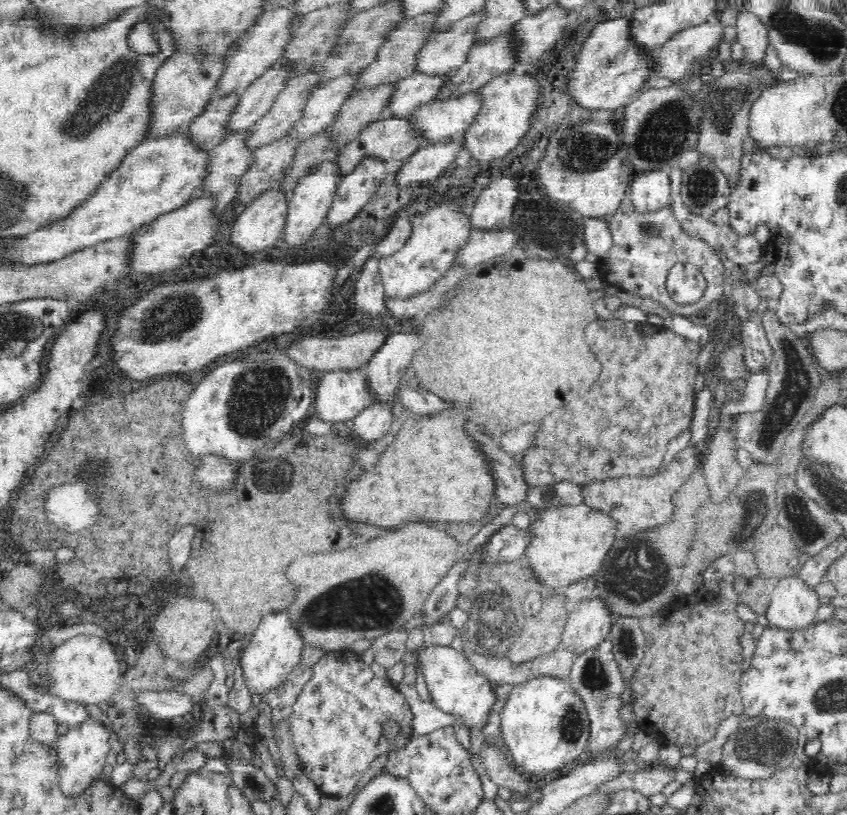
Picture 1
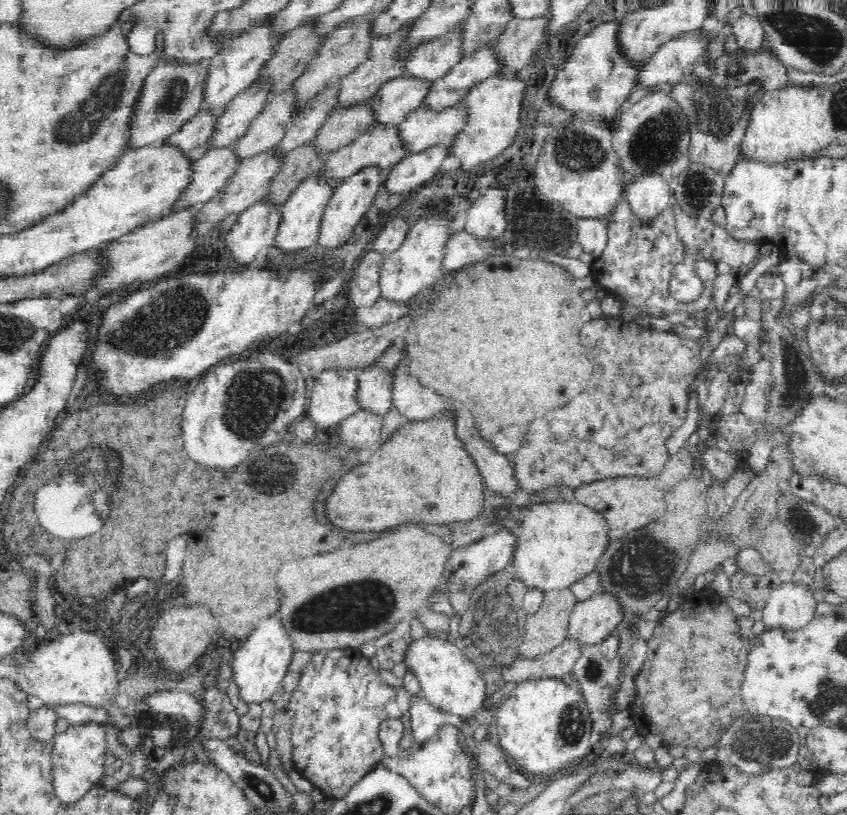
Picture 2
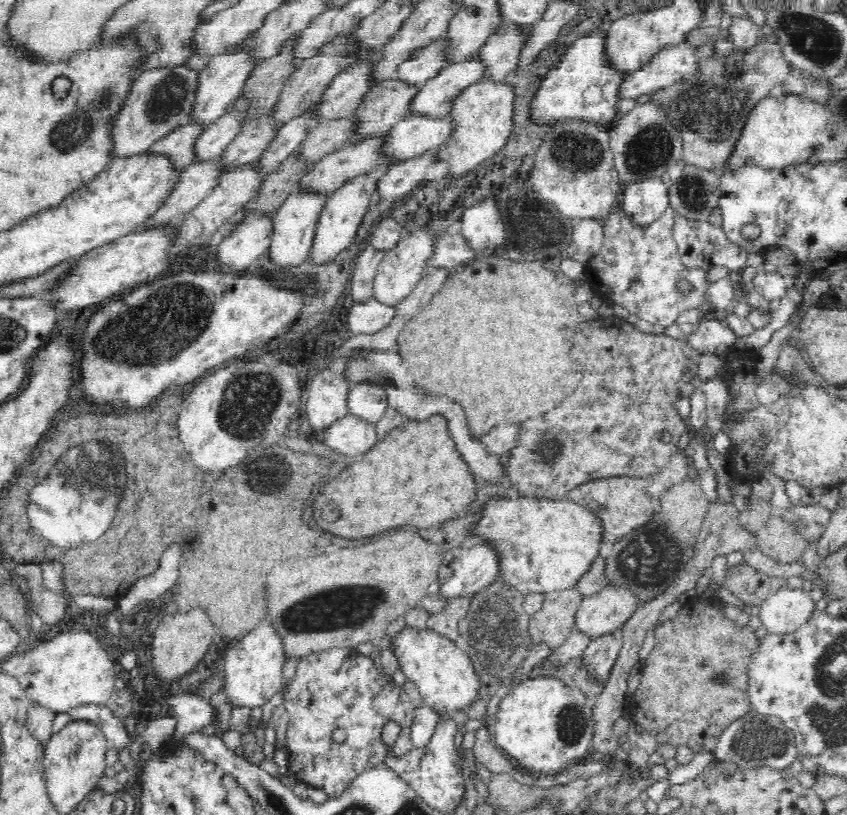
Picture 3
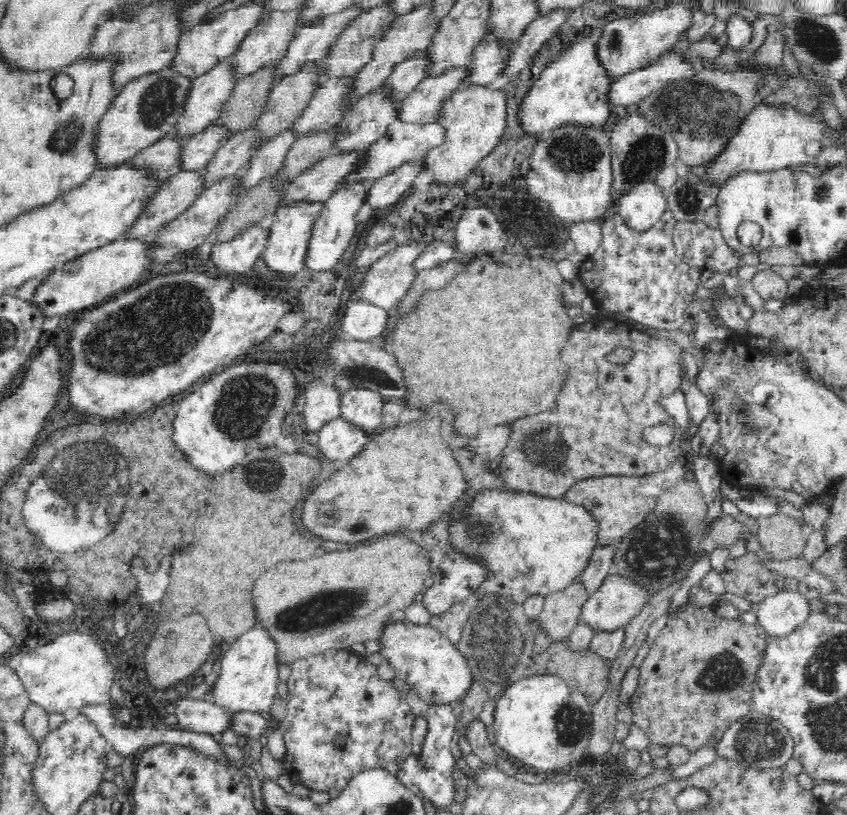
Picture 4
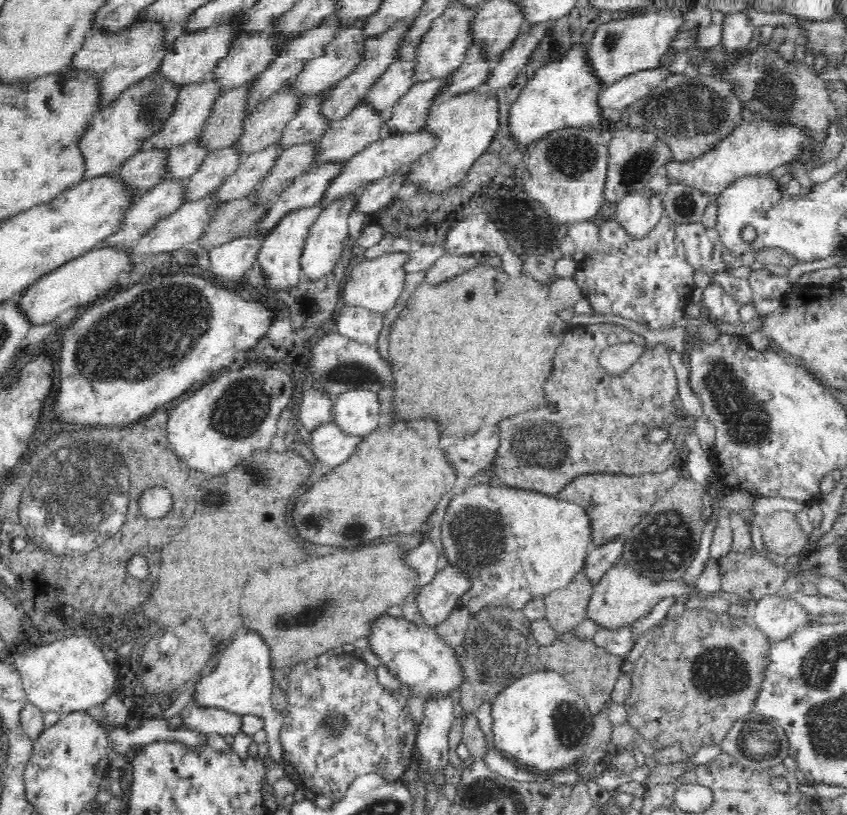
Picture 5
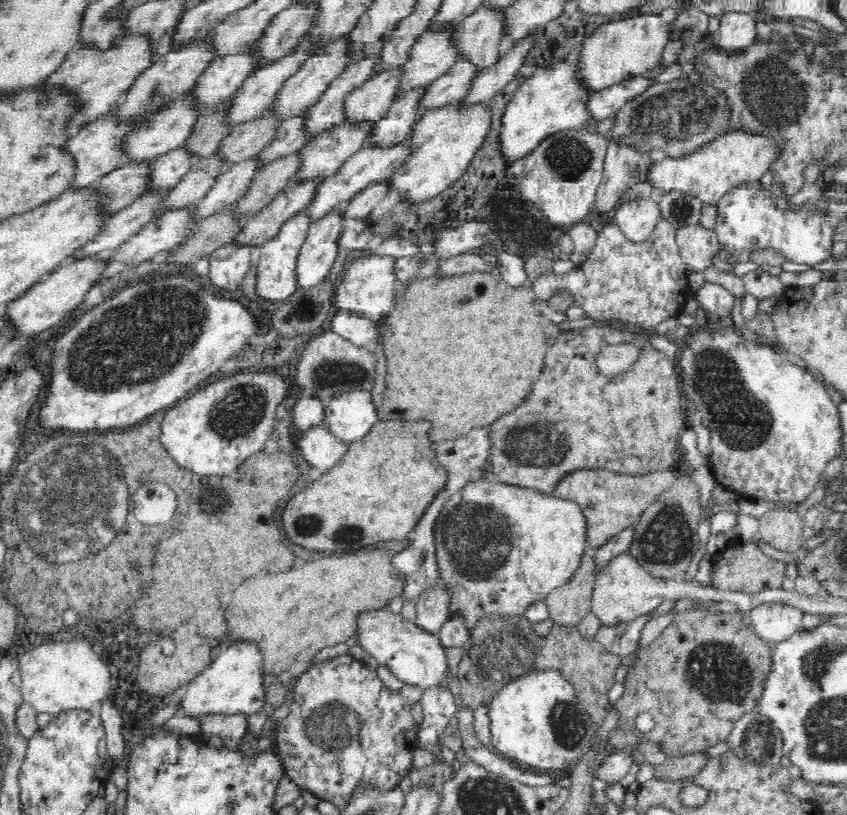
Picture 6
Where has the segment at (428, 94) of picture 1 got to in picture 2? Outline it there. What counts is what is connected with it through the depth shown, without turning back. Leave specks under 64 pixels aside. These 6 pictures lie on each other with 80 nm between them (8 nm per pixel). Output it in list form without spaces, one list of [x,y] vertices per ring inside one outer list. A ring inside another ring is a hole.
[[[406,74],[382,84],[378,93],[371,98],[376,121],[400,125],[413,110],[424,104],[432,82]]]

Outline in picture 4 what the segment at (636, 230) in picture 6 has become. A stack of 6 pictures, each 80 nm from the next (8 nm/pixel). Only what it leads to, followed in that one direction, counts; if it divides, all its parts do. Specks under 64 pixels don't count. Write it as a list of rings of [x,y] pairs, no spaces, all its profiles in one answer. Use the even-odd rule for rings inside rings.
[[[653,182],[635,184],[619,198],[618,213],[624,217],[627,225],[645,231],[657,223],[669,208],[666,191]]]

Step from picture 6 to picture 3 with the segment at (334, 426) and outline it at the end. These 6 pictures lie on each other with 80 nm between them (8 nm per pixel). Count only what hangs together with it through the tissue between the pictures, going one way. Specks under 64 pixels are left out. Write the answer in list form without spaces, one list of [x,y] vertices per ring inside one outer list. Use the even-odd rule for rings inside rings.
[[[362,380],[350,390],[348,407],[351,415],[360,416],[366,421],[377,423],[388,410],[388,394],[383,386]]]

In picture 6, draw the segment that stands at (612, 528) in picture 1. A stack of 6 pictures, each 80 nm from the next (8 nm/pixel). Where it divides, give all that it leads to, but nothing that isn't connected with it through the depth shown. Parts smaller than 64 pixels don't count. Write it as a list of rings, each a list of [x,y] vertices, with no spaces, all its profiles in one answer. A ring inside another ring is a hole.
[[[480,478],[476,481],[469,481],[462,489],[452,492],[450,501],[444,506],[439,520],[434,526],[434,542],[436,543],[436,558],[438,559],[439,578],[444,578],[452,591],[450,600],[450,612],[452,614],[464,615],[466,625],[472,628],[477,620],[484,615],[506,612],[512,615],[523,615],[526,607],[536,601],[544,601],[548,593],[566,584],[572,575],[578,570],[580,560],[584,556],[584,548],[588,545],[586,532],[588,521],[582,508],[574,502],[556,497],[554,494],[548,495],[536,489],[525,489],[518,486],[505,485],[502,483],[490,482],[488,479]]]

